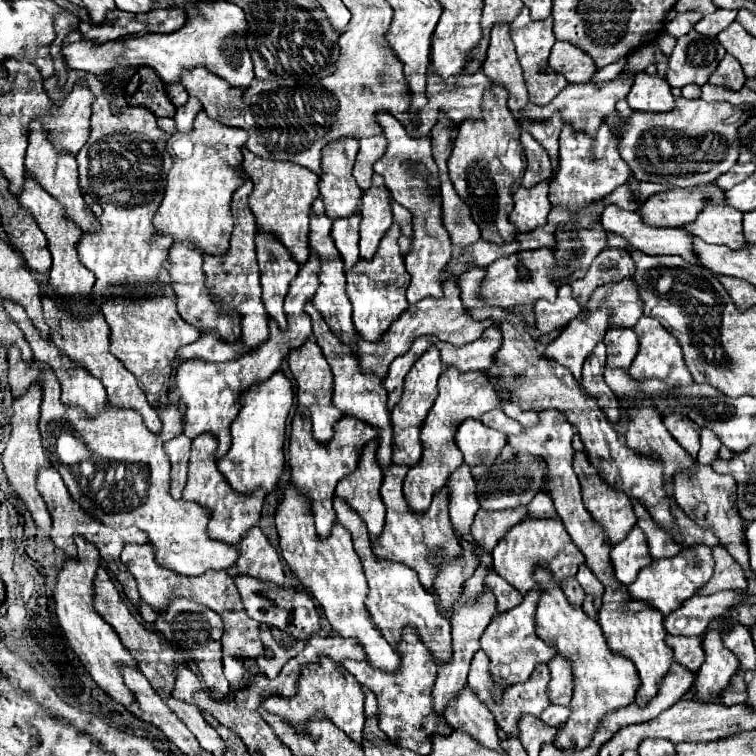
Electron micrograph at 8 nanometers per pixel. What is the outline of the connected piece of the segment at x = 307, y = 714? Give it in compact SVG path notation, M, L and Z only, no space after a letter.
M321 658L319 664L305 664L299 678L299 692L291 700L285 698L267 698L263 702L263 708L271 714L277 714L285 718L295 730L305 730L311 718L323 716L331 720L339 730L343 730L353 742L361 744L363 740L363 726L365 726L365 712L363 712L363 692L357 684L357 680L335 662L329 662L329 658Z

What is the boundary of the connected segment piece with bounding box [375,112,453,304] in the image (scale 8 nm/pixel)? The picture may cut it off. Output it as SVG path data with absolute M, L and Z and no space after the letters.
M379 114L377 116L377 122L383 126L383 134L387 138L387 152L385 156L375 164L375 172L381 174L385 178L385 186L389 188L391 196L395 202L399 202L403 208L407 208L411 214L413 214L413 240L411 240L411 250L409 254L405 254L405 266L407 266L407 272L411 274L411 284L407 288L407 302L409 304L415 304L423 298L441 298L443 296L443 270L453 254L453 246L451 246L451 240L449 240L449 234L443 226L443 220L441 220L441 208L439 208L439 198L431 198L429 196L429 186L427 182L417 174L417 172L411 172L403 166L405 160L411 160L411 162L419 162L423 164L425 168L431 168L431 174L433 174L433 180L431 184L439 184L437 180L437 164L431 156L431 140L429 136L427 138L411 138L407 136L405 128L399 124L397 118L393 118L391 114Z

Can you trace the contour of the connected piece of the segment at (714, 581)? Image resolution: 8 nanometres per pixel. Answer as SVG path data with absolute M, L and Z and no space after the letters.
M721 544L713 546L713 560L715 560L713 578L701 588L701 594L713 594L717 590L729 590L729 588L745 590L749 586L749 580L745 578L745 570L737 564L735 558L731 558L725 546Z

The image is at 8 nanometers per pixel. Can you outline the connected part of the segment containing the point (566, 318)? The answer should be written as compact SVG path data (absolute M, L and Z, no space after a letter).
M569 284L559 286L555 302L547 302L547 300L535 302L535 320L541 334L561 332L573 318L577 318L579 312L581 312L581 306L571 296Z

